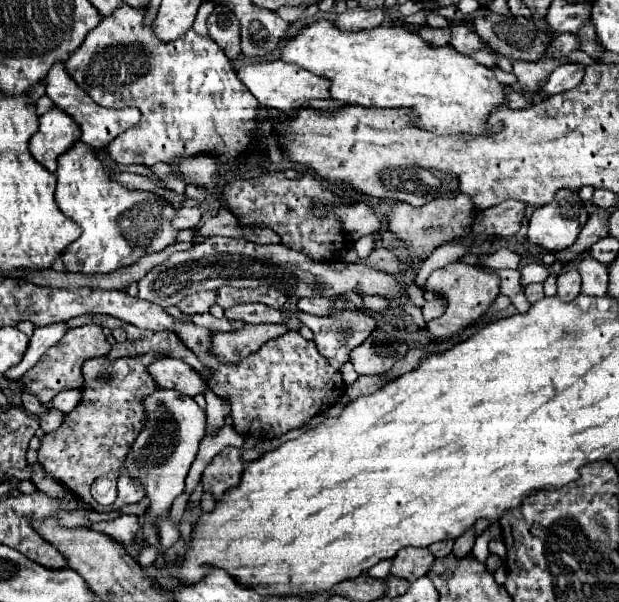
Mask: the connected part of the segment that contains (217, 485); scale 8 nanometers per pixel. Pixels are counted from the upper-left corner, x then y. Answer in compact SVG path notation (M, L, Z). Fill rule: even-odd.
M224 447L212 463L204 469L202 475L202 487L204 491L212 493L214 499L220 499L224 491L238 485L242 479L242 471L246 469L246 463L242 461L242 449L238 447Z

